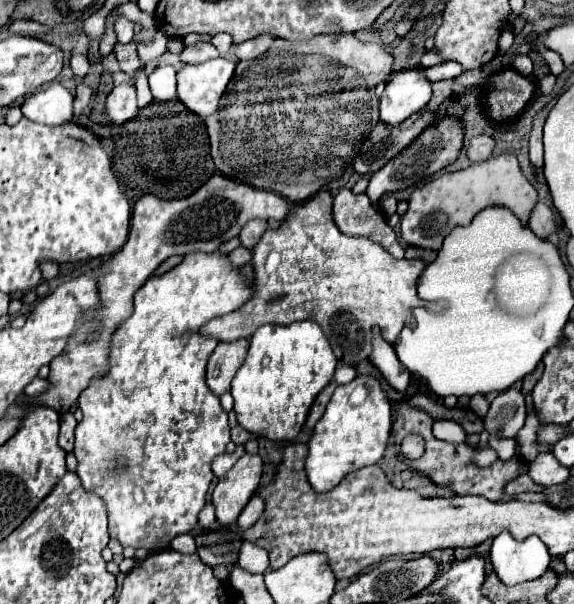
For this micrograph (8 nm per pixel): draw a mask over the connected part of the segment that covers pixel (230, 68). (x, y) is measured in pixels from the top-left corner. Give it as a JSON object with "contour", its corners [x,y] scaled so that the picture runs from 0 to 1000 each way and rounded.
{"contour":[[[368,98],[350,108],[319,108],[308,121],[308,161],[336,184],[357,197],[378,184],[382,164],[406,127],[409,101],[402,98]]]}

